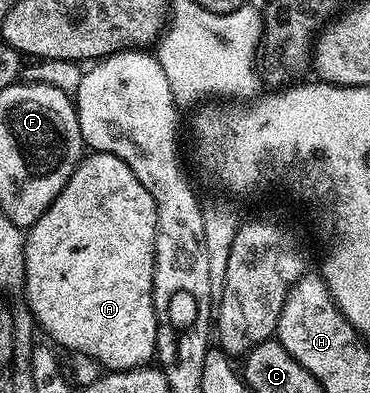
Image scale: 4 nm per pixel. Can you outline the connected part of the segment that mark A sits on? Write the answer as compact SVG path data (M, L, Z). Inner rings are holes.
M91 151L83 155L64 190L56 194L52 206L25 233L25 298L37 327L46 331L59 349L88 354L103 369L127 372L130 368L149 365L158 351L154 309L155 238L156 202L140 186L140 178L112 154Z

